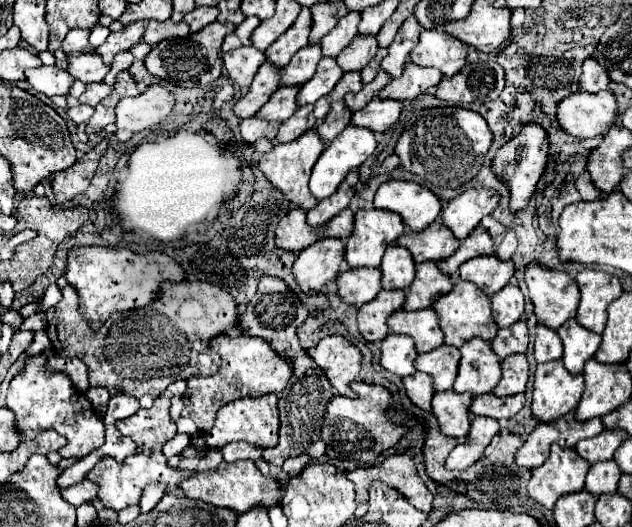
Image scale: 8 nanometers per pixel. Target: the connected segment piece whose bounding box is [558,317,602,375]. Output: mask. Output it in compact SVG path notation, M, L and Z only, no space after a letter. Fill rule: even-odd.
M574 317L568 319L560 329L558 335L564 343L564 365L570 373L578 375L584 369L584 363L596 353L602 337L600 333L592 333L590 329L582 327Z

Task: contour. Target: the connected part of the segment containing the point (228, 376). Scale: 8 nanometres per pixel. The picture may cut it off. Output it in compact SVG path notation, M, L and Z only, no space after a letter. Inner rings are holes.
M218 335L216 339L218 355L222 357L222 367L212 377L192 377L187 380L186 393L184 393L184 409L182 415L190 417L200 433L206 433L212 427L216 411L232 401L242 397L262 397L268 393L280 393L290 375L292 375L292 361L280 357L268 341L250 335Z

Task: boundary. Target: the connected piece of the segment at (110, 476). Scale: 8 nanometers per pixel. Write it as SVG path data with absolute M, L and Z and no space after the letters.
M160 395L158 399L154 399L152 409L138 409L132 417L116 421L116 427L136 443L138 453L134 457L128 457L124 461L124 465L116 463L112 457L104 457L88 473L88 479L98 485L98 497L102 499L102 503L106 507L112 507L114 511L120 511L124 507L138 505L144 487L148 487L152 483L162 483L170 489L170 487L180 487L180 483L184 479L188 479L188 471L170 467L168 459L162 453L162 445L170 437L174 437L174 429L176 429L176 423L170 419L168 409L170 409L170 399L166 395Z

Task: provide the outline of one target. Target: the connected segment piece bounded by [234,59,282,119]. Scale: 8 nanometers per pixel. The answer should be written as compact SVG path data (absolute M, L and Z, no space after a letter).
M266 59L260 65L248 93L234 105L234 113L242 119L256 115L260 111L260 107L268 101L268 97L278 89L280 73L282 73L282 69L276 69L276 65L272 65L272 61Z

